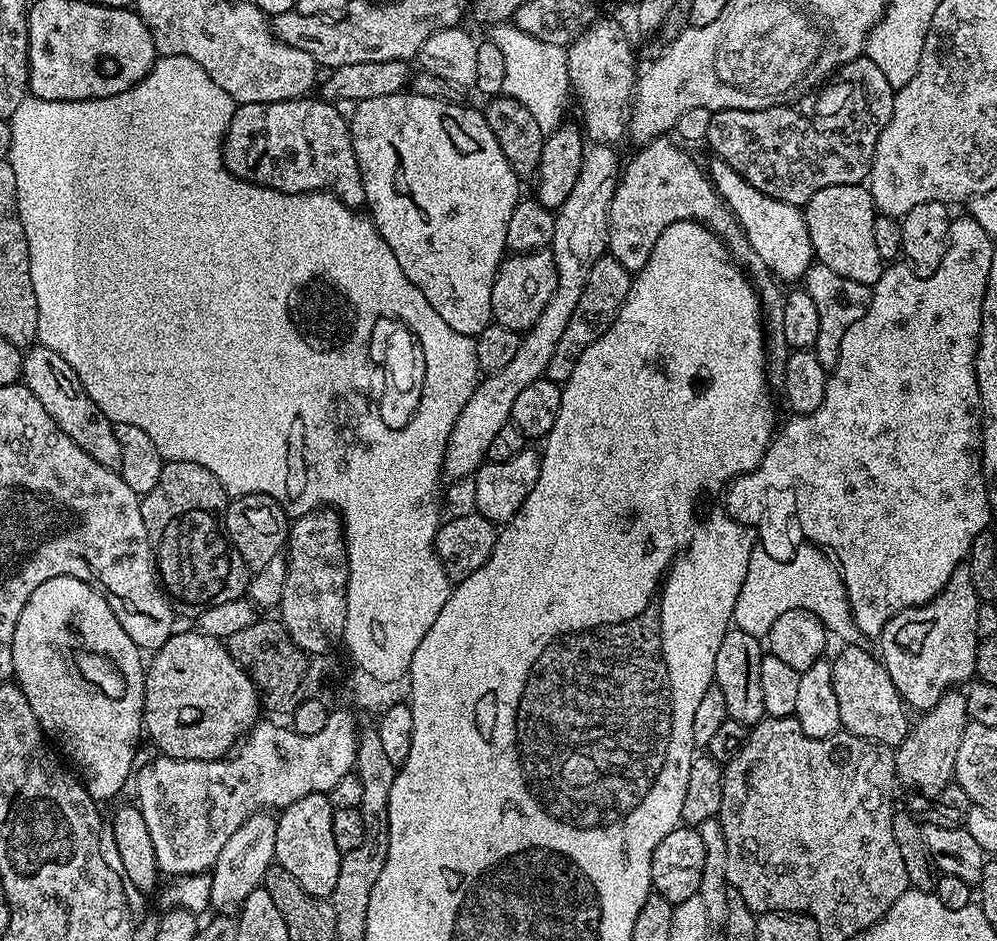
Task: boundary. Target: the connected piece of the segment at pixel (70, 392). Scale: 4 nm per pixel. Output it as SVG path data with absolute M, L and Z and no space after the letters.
M39 342L31 345L24 352L22 382L32 391L34 398L38 398L38 402L46 406L46 414L50 414L50 418L58 422L60 429L78 447L86 450L86 454L90 454L94 462L102 462L102 466L113 470L118 470L122 466L122 450L118 447L118 438L114 438L112 433L112 421L106 418L106 414L102 414L102 410L98 410L96 403L86 394L78 374L74 374L70 362L66 362L62 354Z

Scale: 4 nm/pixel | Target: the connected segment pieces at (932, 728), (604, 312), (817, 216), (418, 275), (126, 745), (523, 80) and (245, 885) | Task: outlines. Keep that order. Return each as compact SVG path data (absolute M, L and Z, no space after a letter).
M953 690L927 709L920 721L911 725L907 738L895 749L896 779L901 785L913 788L913 793L933 796L938 790L953 783L956 775L958 746L962 742L964 728L969 724L964 692Z
M605 254L594 262L594 270L590 270L590 278L586 278L586 290L582 290L582 298L578 298L578 307L574 310L566 331L562 333L562 339L558 341L558 350L554 350L554 358L550 358L550 366L546 373L547 379L563 382L574 374L574 366L586 350L609 328L620 313L620 308L626 302L626 298L632 289L634 276L622 266L611 254Z
M847 184L846 186L826 186L826 190L818 190L814 198L802 208L806 218L806 230L810 230L810 242L812 243L813 257L819 263L830 266L842 274L842 278L854 278L854 282L862 282L866 285L874 285L884 273L886 261L878 254L878 245L874 243L874 222L877 218L876 203L868 193L864 184Z
M411 90L395 92L386 98L370 98L361 100L356 105L356 112L350 118L352 129L352 145L354 154L358 158L358 166L362 174L362 182L366 190L367 215L380 231L381 238L394 250L394 258L398 258L398 266L418 286L418 290L434 306L442 322L450 326L450 330L458 330L458 334L475 338L482 330L486 330L488 324L493 323L492 307L490 306L490 290L494 290L494 278L496 271L500 269L500 261L506 255L506 225L510 222L510 214L514 214L514 206L522 198L520 192L521 177L506 162L506 154L502 154L502 146L498 146L498 138L494 138L494 130L486 122L483 111L467 108L467 103L439 100L438 98L426 98L418 96Z
M59 576L50 578L30 594L30 602L26 602L26 607L22 609L22 614L18 617L18 626L14 626L14 680L19 684L22 694L26 694L26 702L30 702L34 710L34 718L38 718L40 729L43 730L45 737L49 741L58 743L64 747L63 755L72 759L71 767L78 773L84 789L92 795L93 800L103 802L112 800L124 788L124 783L129 783L133 775L134 754L142 740L142 725L144 723L144 673L146 671L145 661L142 659L141 649L137 648L136 643L122 630L122 622L114 618L114 610L106 602L106 598L101 592L94 589L73 576Z
M505 22L493 27L490 38L502 50L506 61L506 82L503 95L514 98L534 114L538 126L547 134L562 123L565 123L564 111L570 100L568 83L568 53L561 45L542 42L511 23Z
M272 814L251 816L234 834L230 834L222 854L218 854L215 864L210 869L210 904L217 913L232 914L239 909L242 902L264 883L266 870L276 859L276 821Z

